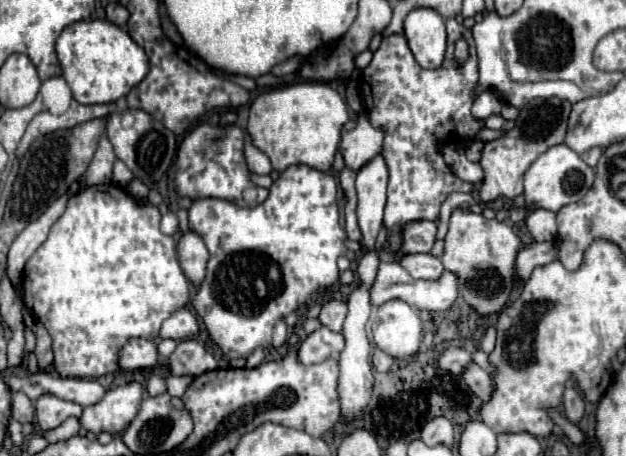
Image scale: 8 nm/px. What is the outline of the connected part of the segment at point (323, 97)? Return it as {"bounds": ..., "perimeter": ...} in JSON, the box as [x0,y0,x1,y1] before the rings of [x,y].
{"bounds":[247,82,347,172],"perimeter":[[[293,82],[261,92],[251,108],[247,132],[253,144],[265,152],[277,172],[293,164],[307,164],[321,172],[331,170],[335,150],[341,142],[341,128],[347,122],[347,104],[327,82]]]}

